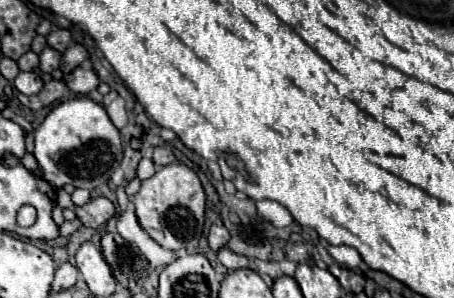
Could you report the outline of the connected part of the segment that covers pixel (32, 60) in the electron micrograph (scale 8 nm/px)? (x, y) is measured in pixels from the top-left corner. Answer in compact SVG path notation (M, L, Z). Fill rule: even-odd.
M32 50L26 52L20 60L18 60L20 70L36 70L38 68L38 54L34 54Z

